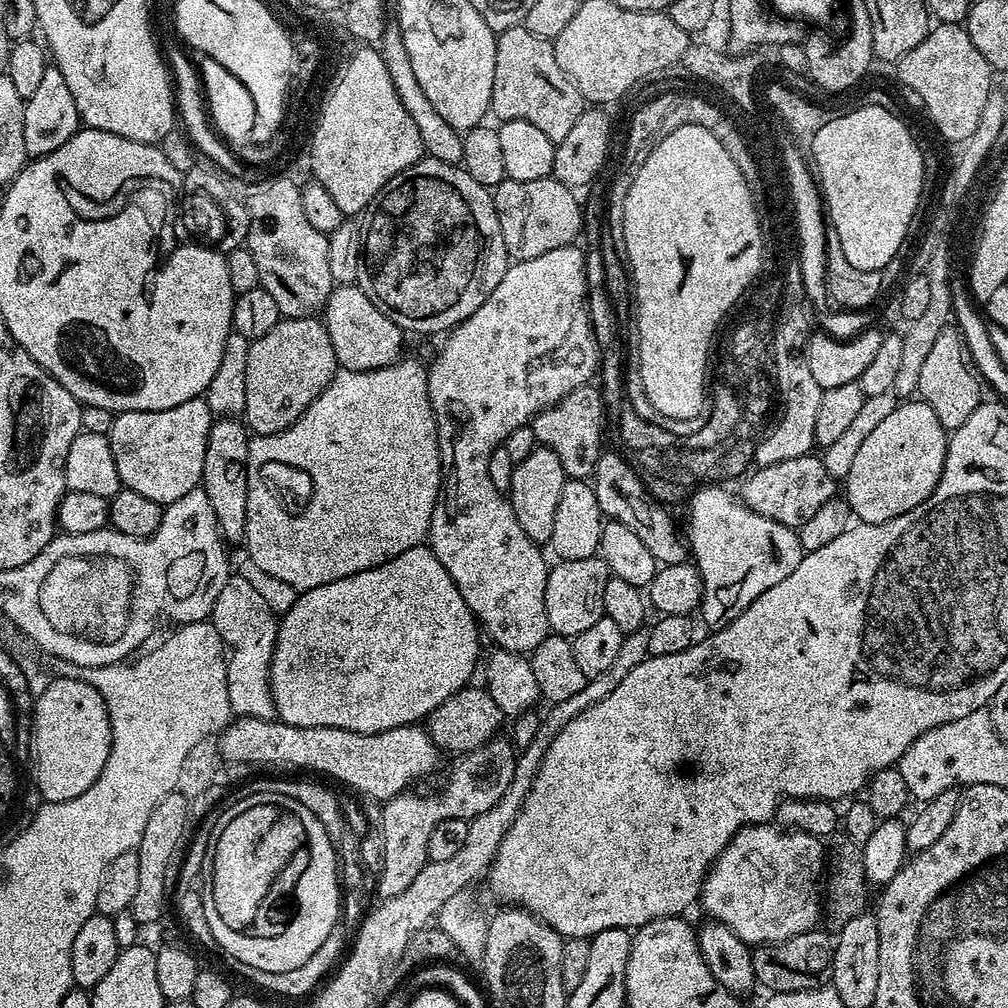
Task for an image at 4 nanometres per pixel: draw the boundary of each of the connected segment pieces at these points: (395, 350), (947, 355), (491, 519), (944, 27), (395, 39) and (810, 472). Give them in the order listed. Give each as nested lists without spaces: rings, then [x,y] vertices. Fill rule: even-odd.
[[[341,284],[333,287],[332,293],[328,296],[328,303],[322,309],[322,322],[330,334],[330,342],[334,346],[336,363],[340,368],[346,370],[378,370],[391,364],[395,364],[401,359],[404,348],[406,333],[370,298],[366,298],[364,291],[356,284]]]
[[[955,326],[944,328],[934,341],[918,377],[916,392],[919,399],[928,404],[934,414],[938,414],[938,422],[942,422],[945,430],[954,430],[962,426],[962,422],[966,422],[966,418],[970,418],[970,414],[974,414],[974,410],[982,402],[980,388],[982,389],[980,374],[968,352],[964,335]]]
[[[567,244],[558,250],[549,250],[546,254],[541,254],[538,258],[529,260],[517,260],[509,263],[506,274],[502,274],[502,282],[494,286],[490,298],[470,314],[461,324],[447,333],[444,345],[440,348],[440,353],[433,358],[432,364],[427,365],[428,370],[428,393],[430,394],[430,406],[434,410],[434,418],[438,426],[438,450],[440,451],[440,475],[442,477],[442,491],[440,500],[434,506],[434,514],[430,518],[430,530],[428,531],[427,547],[446,566],[446,574],[454,578],[454,586],[458,586],[458,594],[470,606],[473,616],[476,617],[481,629],[493,640],[497,649],[505,652],[519,652],[521,654],[531,654],[536,647],[549,636],[550,629],[546,622],[546,578],[550,567],[549,561],[544,561],[541,545],[535,544],[530,538],[526,538],[526,530],[518,526],[518,518],[514,518],[512,503],[509,502],[507,495],[495,488],[494,482],[490,482],[490,454],[503,445],[504,439],[514,430],[526,428],[531,425],[533,418],[542,410],[554,406],[566,394],[570,394],[575,388],[583,388],[589,383],[588,380],[597,375],[600,362],[600,349],[596,342],[596,335],[592,329],[592,317],[588,315],[588,283],[586,282],[586,266],[584,265],[583,247],[576,244]]]
[[[937,23],[914,50],[900,57],[895,68],[901,82],[924,103],[933,126],[946,139],[967,142],[972,137],[978,118],[982,118],[982,106],[994,91],[994,69],[982,58],[963,23]]]
[[[390,22],[380,38],[378,51],[382,62],[386,62],[386,70],[390,74],[390,82],[394,82],[394,90],[398,90],[398,98],[402,98],[402,106],[406,106],[406,112],[414,121],[414,126],[418,126],[418,138],[422,138],[424,152],[431,159],[447,164],[460,164],[462,158],[463,135],[438,110],[434,110],[430,98],[426,98],[426,93],[418,83],[418,77],[414,74],[414,66],[410,66],[410,54],[406,54],[406,42],[402,42],[400,25],[396,22]]]
[[[816,454],[790,458],[765,468],[757,467],[744,482],[738,496],[747,508],[793,530],[799,530],[825,502],[830,502],[837,495],[838,488],[838,481]]]

